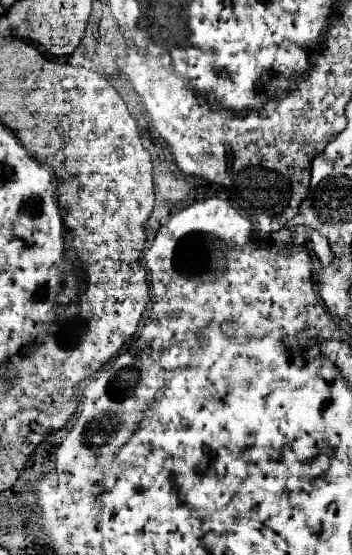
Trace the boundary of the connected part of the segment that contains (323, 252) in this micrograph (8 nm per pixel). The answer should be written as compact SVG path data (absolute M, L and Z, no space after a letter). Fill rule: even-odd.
M316 231L312 233L312 249L310 251L322 261L324 267L328 267L332 263L332 259L334 259L334 255L332 255L332 251L328 247L328 241L320 233L316 233Z

